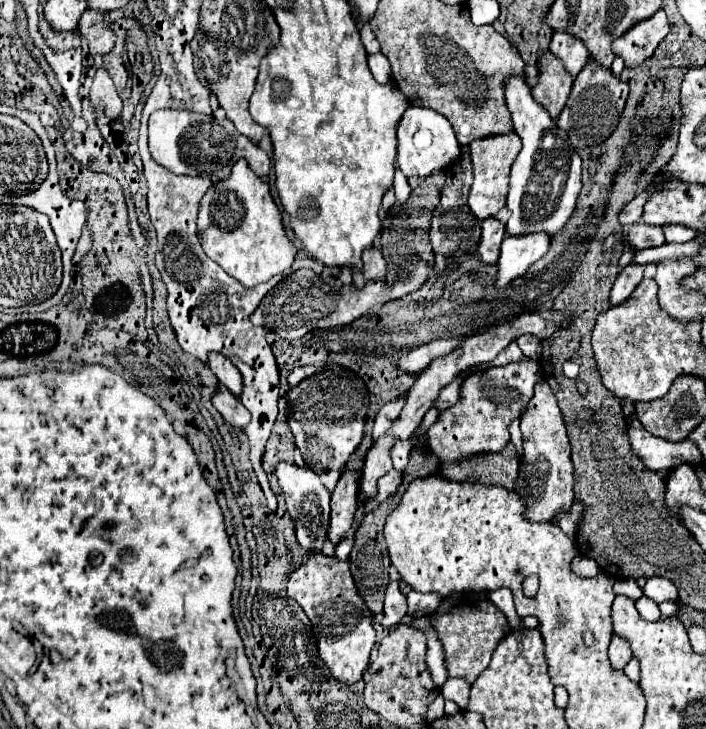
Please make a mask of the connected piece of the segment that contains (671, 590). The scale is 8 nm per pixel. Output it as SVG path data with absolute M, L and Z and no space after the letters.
M652 577L646 581L646 585L642 587L644 595L654 599L656 603L668 601L668 599L676 599L678 597L678 589L672 585L672 581L664 579L664 577Z

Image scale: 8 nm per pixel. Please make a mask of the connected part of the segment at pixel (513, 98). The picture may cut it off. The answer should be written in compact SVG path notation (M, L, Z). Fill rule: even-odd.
M524 77L504 79L504 99L514 123L514 131L524 143L510 171L506 207L512 215L506 223L506 231L510 235L536 231L546 231L550 235L558 233L576 207L576 199L582 189L582 161L570 145L568 133L560 129L548 111L532 97Z

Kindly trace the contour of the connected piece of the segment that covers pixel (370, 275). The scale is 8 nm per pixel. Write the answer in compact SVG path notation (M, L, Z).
M372 245L372 249L364 251L362 253L362 269L354 269L352 271L352 277L354 277L354 285L364 285L364 281L368 279L382 279L384 281L384 275L386 275L386 261L380 253L378 247Z

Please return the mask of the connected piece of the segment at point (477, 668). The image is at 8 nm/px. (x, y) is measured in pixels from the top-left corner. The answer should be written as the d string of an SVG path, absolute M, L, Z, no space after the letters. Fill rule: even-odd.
M464 599L456 603L448 613L432 613L430 623L440 637L444 649L444 665L448 669L448 679L462 677L468 683L474 683L476 677L488 667L490 657L498 643L508 635L508 621L506 615L492 605L488 599Z

